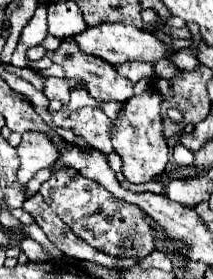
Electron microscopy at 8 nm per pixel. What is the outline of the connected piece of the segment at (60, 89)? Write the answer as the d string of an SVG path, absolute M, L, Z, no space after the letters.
M46 77L44 79L43 93L49 101L59 101L61 105L69 103L69 95L71 95L71 89L77 89L77 87L83 87L83 83L79 81L69 81L69 79L57 79L57 77Z

